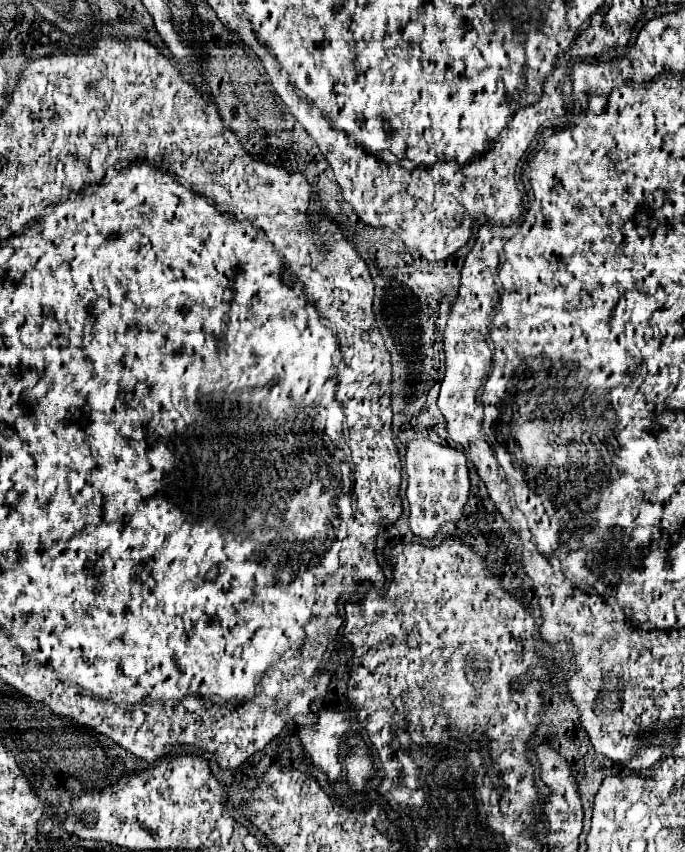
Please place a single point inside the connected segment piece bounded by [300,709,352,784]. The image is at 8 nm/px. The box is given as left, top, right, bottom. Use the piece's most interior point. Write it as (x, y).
(320, 741)

